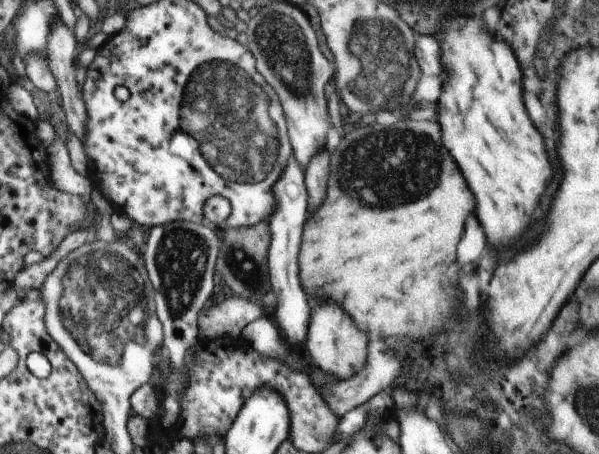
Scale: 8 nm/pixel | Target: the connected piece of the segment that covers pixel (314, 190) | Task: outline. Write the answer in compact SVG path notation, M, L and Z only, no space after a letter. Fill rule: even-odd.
M326 142L324 148L319 151L319 154L316 154L312 157L311 161L307 163L305 167L305 184L308 194L308 207L310 214L316 209L319 208L319 205L323 202L323 199L326 198L326 188L327 188L327 181L329 178L330 173L330 166L329 166L329 155L328 150L326 148Z

